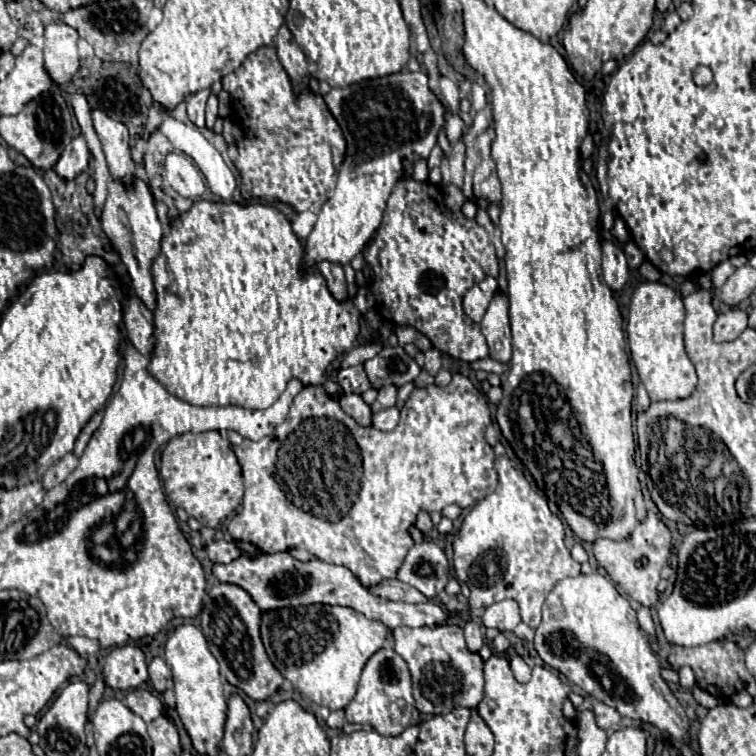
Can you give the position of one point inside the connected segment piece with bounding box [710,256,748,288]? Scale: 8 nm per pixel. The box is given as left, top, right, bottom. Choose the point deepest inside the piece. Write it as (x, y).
(720, 274)

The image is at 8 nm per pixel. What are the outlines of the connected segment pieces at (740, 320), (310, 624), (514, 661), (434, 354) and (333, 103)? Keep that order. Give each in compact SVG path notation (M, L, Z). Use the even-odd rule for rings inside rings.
M732 308L718 316L714 324L714 340L716 342L736 340L746 326L748 326L748 312L742 308Z
M322 604L264 612L260 628L266 652L274 662L274 666L280 670L280 674L288 678L304 698L330 710L342 710L354 698L364 664L372 654L376 654L384 646L388 636L388 628L378 620L368 620L366 616L362 616L352 608L322 606Z
M512 656L510 658L510 666L512 672L516 676L516 680L520 683L527 683L531 678L531 668L520 658L520 656Z
M430 348L430 350L424 352L424 356L426 356L424 368L426 368L432 376L436 376L438 370L442 368L442 354L440 354L440 350L438 350L438 348Z
M402 70L384 78L334 88L324 96L324 102L346 138L346 156L338 170L336 190L322 206L316 226L304 242L306 268L322 260L350 264L376 234L386 202L404 176L404 160L412 164L426 160L446 124L446 106L430 90L424 72Z

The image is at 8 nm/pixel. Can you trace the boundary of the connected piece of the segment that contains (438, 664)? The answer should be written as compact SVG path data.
M444 624L428 630L410 630L410 628L394 628L394 650L406 660L410 674L412 674L412 686L414 686L414 700L416 708L422 714L446 714L456 706L466 706L470 710L476 708L476 704L482 700L484 692L484 674L482 666L484 660L478 652L470 652L464 640L464 632L460 626L454 624Z

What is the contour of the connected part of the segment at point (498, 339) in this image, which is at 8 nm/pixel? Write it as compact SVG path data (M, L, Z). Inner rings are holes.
M496 292L496 296L492 298L484 320L480 322L482 334L486 336L488 348L490 348L490 356L498 362L510 362L510 322L508 322L508 298L502 292Z

